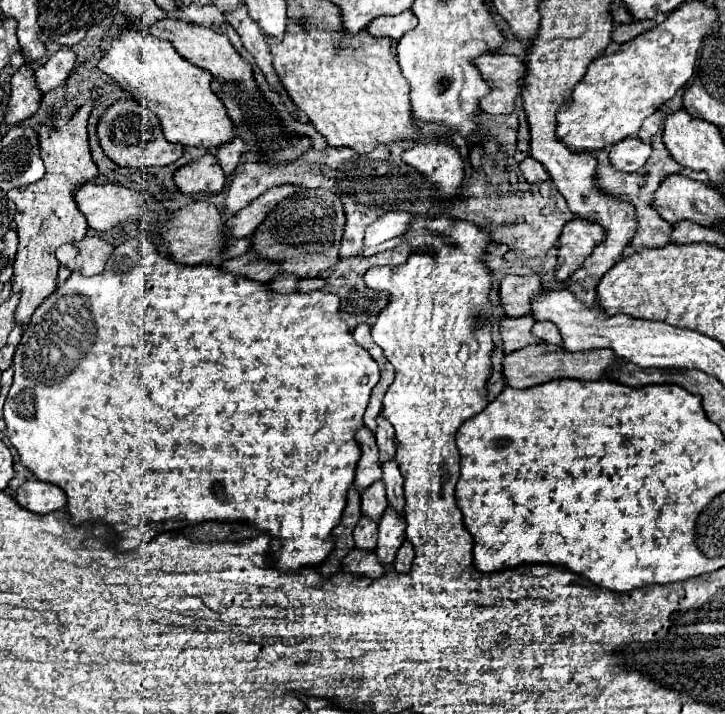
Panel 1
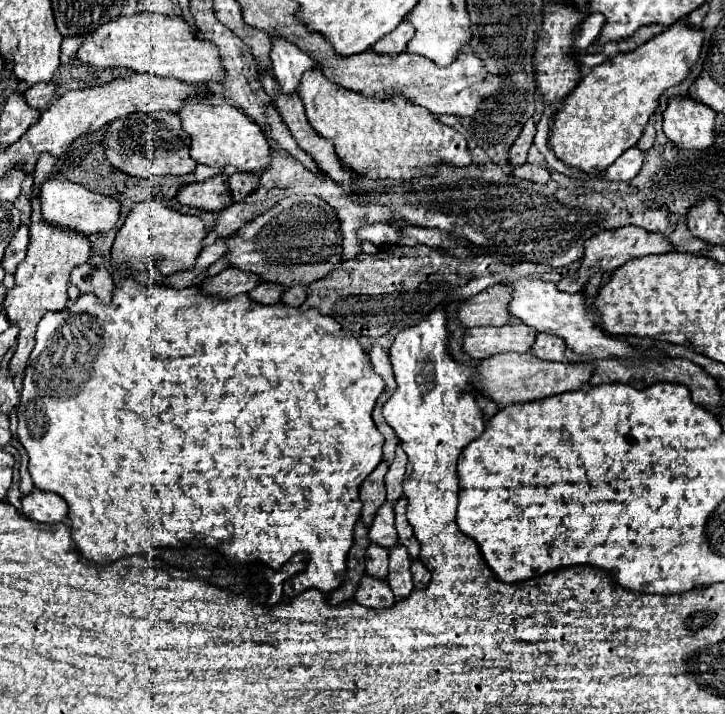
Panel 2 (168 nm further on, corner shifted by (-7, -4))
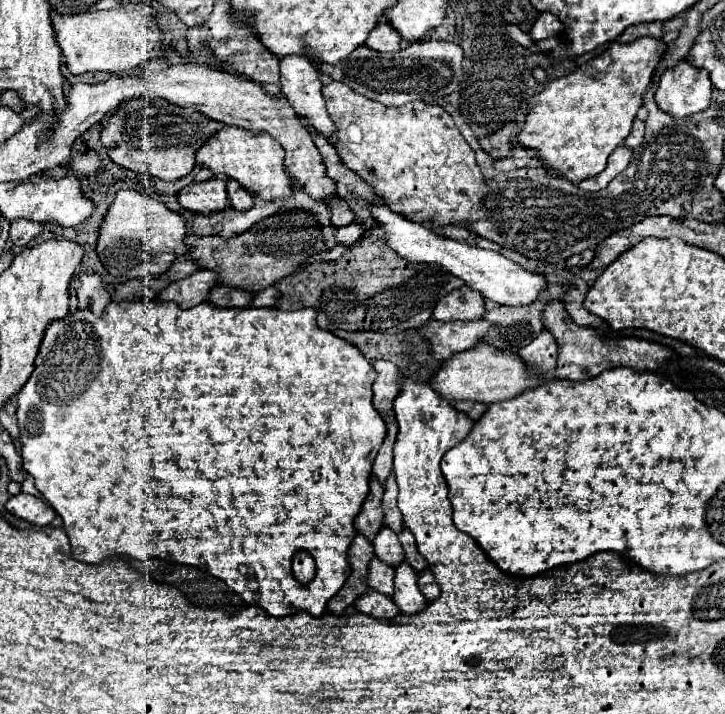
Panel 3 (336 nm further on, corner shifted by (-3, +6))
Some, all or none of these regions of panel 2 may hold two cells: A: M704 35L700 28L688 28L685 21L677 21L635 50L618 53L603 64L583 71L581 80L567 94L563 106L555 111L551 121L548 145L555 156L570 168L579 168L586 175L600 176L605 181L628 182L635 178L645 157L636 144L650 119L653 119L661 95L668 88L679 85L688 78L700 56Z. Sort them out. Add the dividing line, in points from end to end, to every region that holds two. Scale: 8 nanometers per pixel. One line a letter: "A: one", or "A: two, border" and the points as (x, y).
A: two, border (635, 147), (626, 149), (600, 176)

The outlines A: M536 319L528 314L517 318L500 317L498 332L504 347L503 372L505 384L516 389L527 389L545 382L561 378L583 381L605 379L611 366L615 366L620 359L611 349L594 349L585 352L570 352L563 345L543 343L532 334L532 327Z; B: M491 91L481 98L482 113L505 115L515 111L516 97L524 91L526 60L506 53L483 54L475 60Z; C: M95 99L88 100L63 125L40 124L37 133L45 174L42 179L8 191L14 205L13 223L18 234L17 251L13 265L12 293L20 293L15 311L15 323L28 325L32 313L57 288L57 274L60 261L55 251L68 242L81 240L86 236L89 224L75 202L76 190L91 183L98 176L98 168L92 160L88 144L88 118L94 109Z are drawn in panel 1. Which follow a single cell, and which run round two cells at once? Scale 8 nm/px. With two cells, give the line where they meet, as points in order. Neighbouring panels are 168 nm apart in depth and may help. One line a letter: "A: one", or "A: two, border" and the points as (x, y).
A: two, border (541, 342), (525, 345), (506, 354)
B: one
C: one

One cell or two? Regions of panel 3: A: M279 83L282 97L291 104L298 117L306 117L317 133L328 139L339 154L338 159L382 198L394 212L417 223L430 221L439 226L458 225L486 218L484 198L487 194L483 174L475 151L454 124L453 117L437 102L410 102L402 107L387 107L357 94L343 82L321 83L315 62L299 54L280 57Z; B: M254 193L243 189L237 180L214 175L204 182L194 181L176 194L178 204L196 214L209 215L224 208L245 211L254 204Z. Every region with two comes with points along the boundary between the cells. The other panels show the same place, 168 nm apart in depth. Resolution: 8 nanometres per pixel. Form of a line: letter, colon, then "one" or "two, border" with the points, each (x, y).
A: two, border (323, 85), (321, 87), (321, 95), (335, 130), (329, 139)
B: two, border (226, 178), (225, 186), (230, 206)

